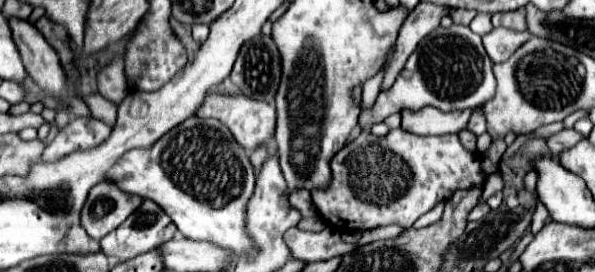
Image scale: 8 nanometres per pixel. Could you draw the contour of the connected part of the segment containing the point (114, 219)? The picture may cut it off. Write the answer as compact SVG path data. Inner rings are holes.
M103 180L91 188L81 212L81 226L91 238L99 240L123 224L139 204L137 194L127 194L115 182Z

